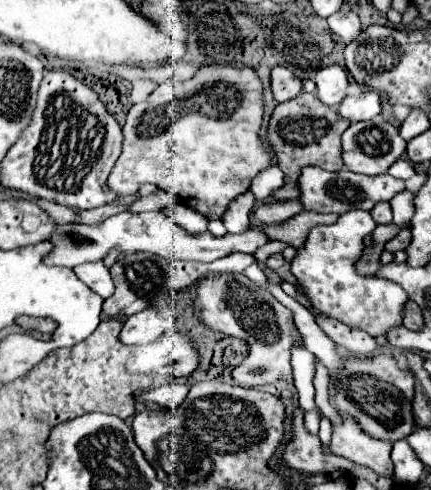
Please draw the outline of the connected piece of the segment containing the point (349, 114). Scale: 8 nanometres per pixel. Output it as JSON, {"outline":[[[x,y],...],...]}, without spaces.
{"outline":[[[365,90],[359,96],[347,96],[337,110],[349,122],[371,120],[381,112],[381,94],[377,90]]]}

